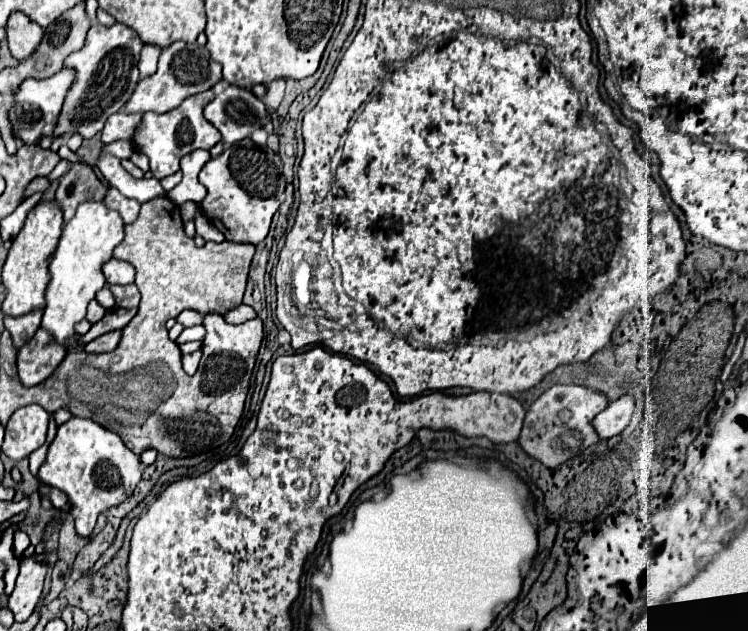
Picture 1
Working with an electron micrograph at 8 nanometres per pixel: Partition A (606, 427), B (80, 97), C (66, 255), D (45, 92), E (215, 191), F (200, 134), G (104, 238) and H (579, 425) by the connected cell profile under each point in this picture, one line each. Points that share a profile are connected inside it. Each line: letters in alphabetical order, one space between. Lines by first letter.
A
B
C G
D
E
F
H

